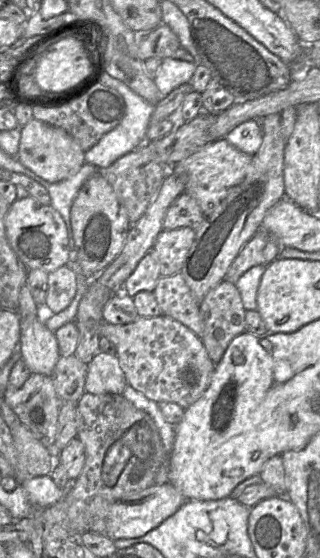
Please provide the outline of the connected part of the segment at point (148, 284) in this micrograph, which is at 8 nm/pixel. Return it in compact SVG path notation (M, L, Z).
M151 249L125 281L124 292L132 298L140 291L153 292L160 276L158 257Z

